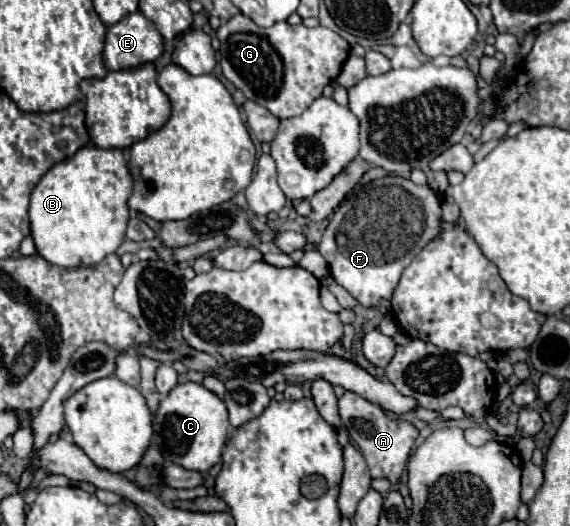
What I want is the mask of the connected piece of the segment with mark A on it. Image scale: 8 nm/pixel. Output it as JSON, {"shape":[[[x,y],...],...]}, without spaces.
{"shape":[[[346,391],[340,397],[340,417],[342,417],[342,423],[346,425],[352,441],[360,447],[360,451],[368,463],[372,479],[386,479],[386,481],[390,481],[390,485],[400,483],[400,475],[406,469],[406,461],[408,461],[414,441],[418,437],[418,429],[404,419],[388,417],[382,407],[378,407],[350,391]]]}

